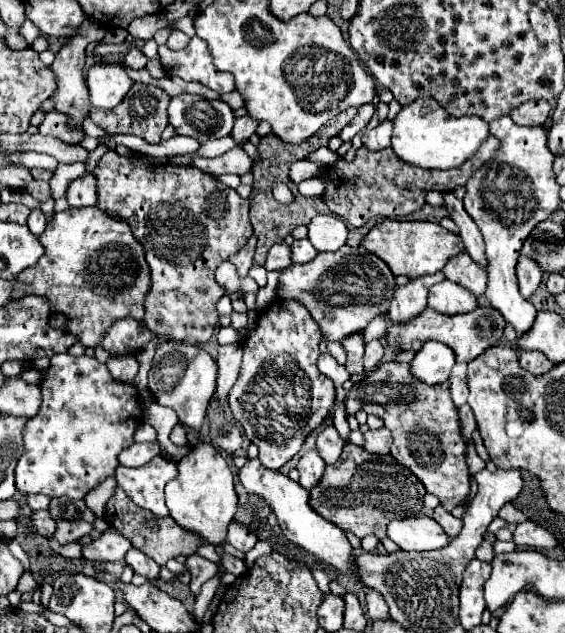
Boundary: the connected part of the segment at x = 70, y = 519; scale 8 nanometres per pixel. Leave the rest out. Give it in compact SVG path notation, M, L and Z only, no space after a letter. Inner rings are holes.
M53 498L49 512L57 520L55 540L59 544L79 542L83 536L89 536L93 530L95 514L85 506L83 500Z

